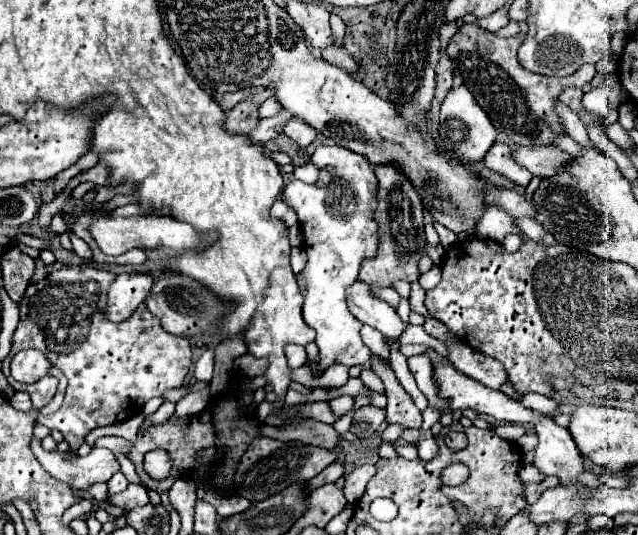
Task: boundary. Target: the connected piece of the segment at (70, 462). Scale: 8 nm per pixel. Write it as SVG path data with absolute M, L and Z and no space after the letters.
M32 437L30 449L36 459L44 465L52 477L68 483L72 489L88 489L92 483L108 481L116 471L120 471L120 463L114 453L108 451L90 451L86 457L70 457L66 459L60 451L46 451L42 441Z

